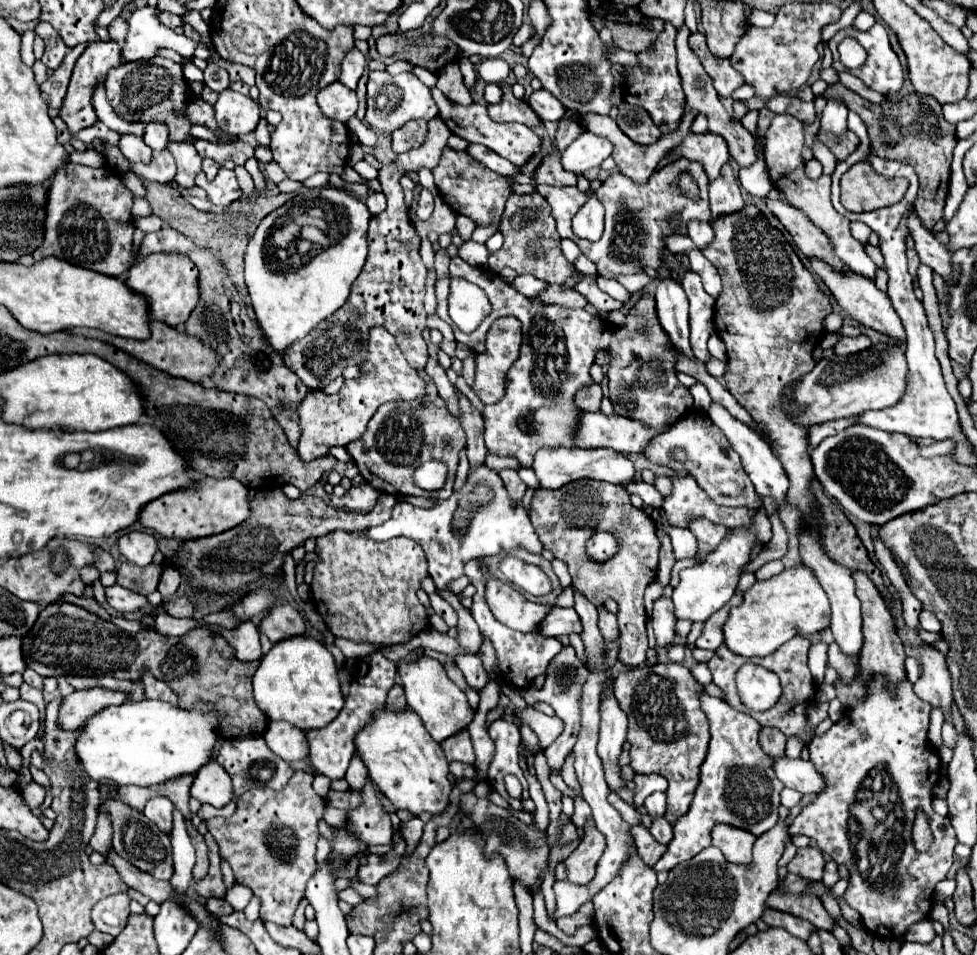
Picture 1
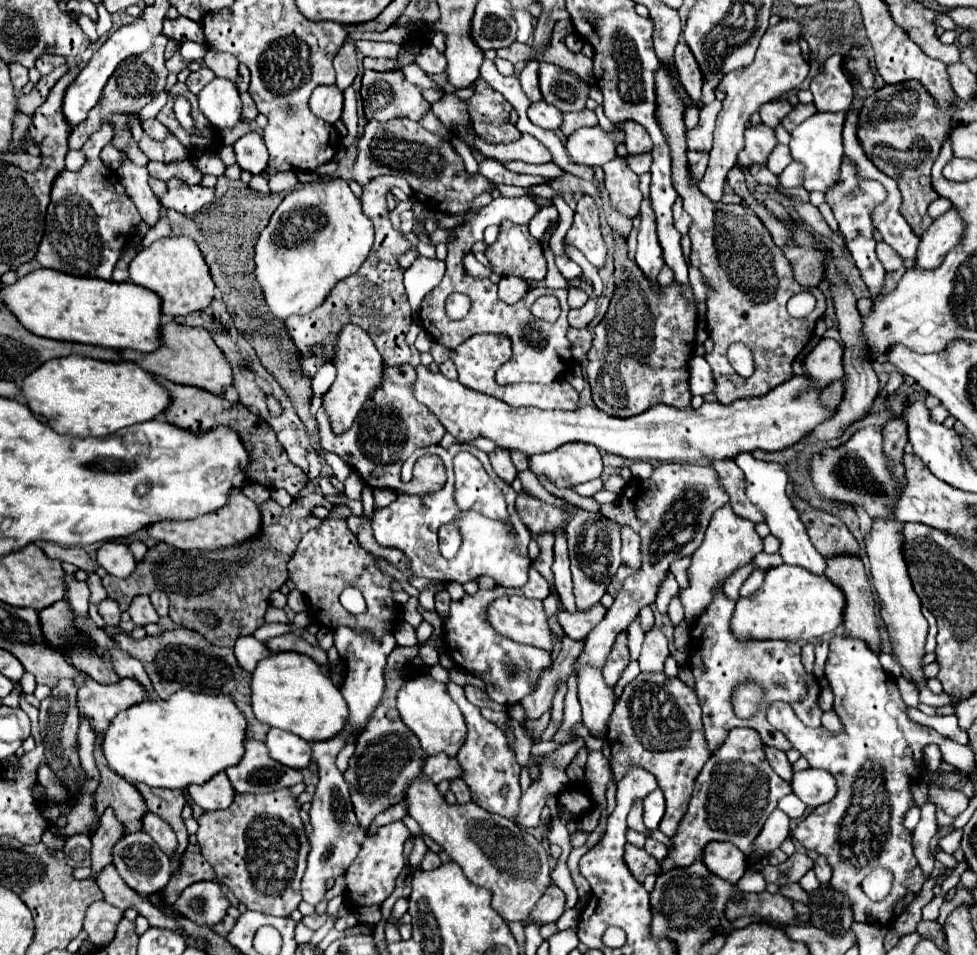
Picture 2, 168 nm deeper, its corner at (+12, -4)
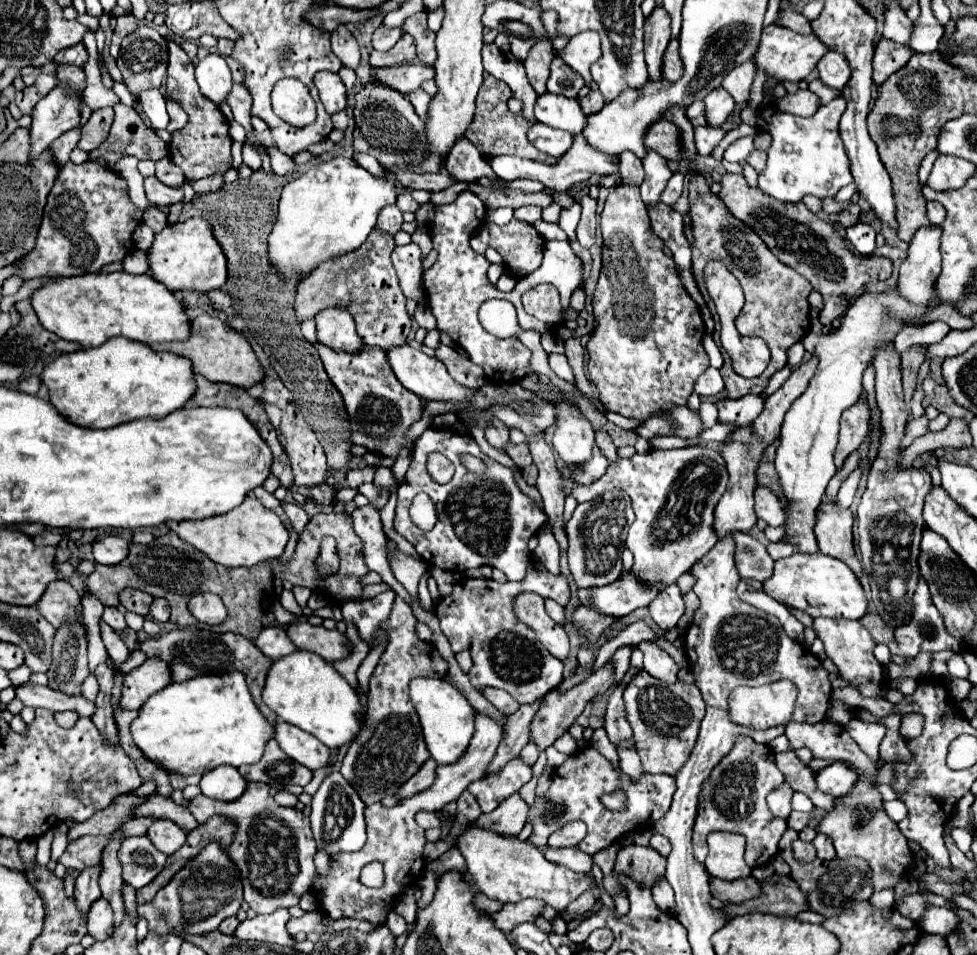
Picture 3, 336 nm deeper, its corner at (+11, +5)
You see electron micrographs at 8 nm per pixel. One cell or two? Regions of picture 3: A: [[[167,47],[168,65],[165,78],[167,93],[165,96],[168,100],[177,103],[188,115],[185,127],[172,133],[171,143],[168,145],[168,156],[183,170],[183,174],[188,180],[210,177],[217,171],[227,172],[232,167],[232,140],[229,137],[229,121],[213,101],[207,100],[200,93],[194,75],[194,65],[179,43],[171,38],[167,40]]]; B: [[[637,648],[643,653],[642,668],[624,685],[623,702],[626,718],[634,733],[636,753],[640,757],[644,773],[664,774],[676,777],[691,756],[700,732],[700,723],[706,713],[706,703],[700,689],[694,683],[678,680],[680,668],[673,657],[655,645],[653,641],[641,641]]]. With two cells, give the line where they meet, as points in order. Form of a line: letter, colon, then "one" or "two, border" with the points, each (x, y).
A: one
B: two, border (641, 669), (667, 682), (678, 680)

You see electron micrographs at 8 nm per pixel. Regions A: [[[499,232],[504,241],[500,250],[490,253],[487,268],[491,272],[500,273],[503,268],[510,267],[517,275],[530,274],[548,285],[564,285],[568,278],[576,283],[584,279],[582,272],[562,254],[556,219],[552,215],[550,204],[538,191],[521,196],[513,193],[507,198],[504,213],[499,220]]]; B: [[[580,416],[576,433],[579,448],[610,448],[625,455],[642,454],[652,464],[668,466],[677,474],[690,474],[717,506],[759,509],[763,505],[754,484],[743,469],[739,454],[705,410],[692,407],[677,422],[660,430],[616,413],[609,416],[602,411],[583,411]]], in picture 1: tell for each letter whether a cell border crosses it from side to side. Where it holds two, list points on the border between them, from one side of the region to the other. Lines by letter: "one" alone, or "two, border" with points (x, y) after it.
A: one
B: two, border (663, 429), (643, 448), (642, 453)

